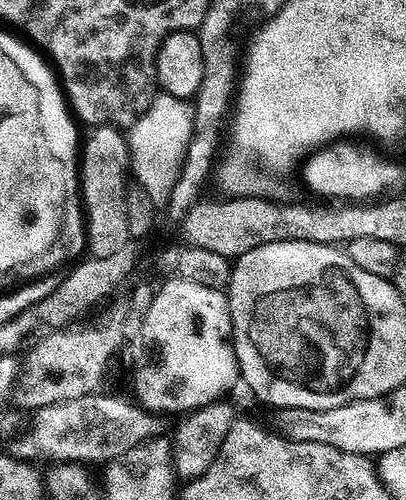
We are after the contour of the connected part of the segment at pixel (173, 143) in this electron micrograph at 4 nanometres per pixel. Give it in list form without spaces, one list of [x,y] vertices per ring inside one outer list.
[[[165,94],[155,95],[148,110],[144,110],[142,117],[129,128],[132,176],[140,186],[144,186],[144,190],[148,190],[154,205],[162,206],[169,201],[178,176],[182,173],[182,163],[186,159],[194,133],[193,107],[179,96]]]

